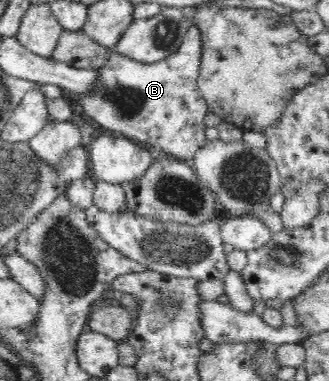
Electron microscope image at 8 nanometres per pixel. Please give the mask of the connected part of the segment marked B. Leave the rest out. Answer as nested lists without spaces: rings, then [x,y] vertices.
[[[192,24],[184,36],[182,45],[178,47],[178,51],[153,65],[140,64],[112,50],[111,59],[108,59],[104,67],[98,70],[98,81],[96,81],[96,87],[92,89],[92,93],[88,93],[88,95],[68,94],[68,96],[82,105],[86,115],[95,119],[107,130],[110,129],[114,135],[124,136],[135,142],[146,143],[148,147],[158,147],[158,149],[165,151],[168,156],[191,162],[196,151],[207,140],[204,130],[207,127],[205,117],[209,112],[209,107],[197,86],[202,54],[200,28],[196,24]]]

